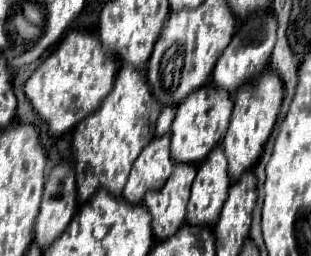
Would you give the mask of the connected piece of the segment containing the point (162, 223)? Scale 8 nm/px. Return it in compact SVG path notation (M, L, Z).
M176 164L172 178L164 184L164 190L146 194L144 206L152 216L152 232L156 240L174 236L186 218L186 204L190 198L190 186L194 182L196 168L190 164Z

